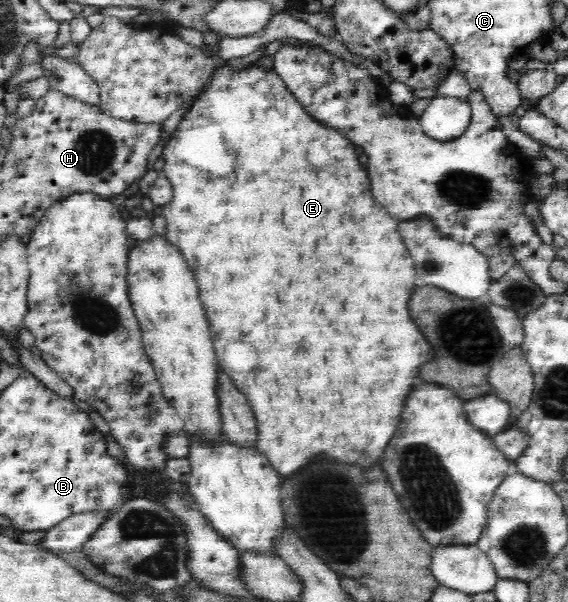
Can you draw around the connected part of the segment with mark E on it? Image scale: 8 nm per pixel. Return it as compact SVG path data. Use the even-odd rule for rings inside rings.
M226 60L212 70L204 87L196 92L161 154L164 160L162 174L168 179L173 192L170 202L162 206L162 214L167 222L165 236L175 248L180 248L180 254L184 260L188 260L188 266L196 276L220 372L230 376L254 410L258 420L256 448L278 470L281 478L286 479L294 474L292 470L300 470L302 466L310 464L310 460L318 454L340 462L358 464L362 468L376 464L384 446L396 432L404 400L410 392L410 386L416 382L418 366L432 360L434 356L430 344L408 318L410 312L406 300L412 294L416 272L414 262L396 230L398 220L390 218L390 214L374 202L368 174L358 162L354 144L348 144L348 140L344 140L344 136L338 132L332 132L332 128L324 128L320 120L312 120L312 116L308 116L304 110L273 68L268 70L257 62L250 62L248 66L236 70Z

